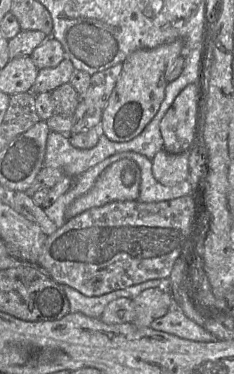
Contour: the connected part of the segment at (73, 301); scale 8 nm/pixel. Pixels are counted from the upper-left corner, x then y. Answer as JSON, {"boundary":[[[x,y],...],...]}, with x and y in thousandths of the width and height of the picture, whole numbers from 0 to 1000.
{"boundary":[[[654,746],[598,759],[564,762],[530,773],[479,778],[432,791],[368,791],[325,773],[265,757],[269,778],[278,781],[299,816],[299,834],[342,834],[389,850],[427,850],[449,821],[483,802],[509,794],[538,794],[568,802],[598,781],[654,767],[688,767],[718,775],[714,746]]]}

